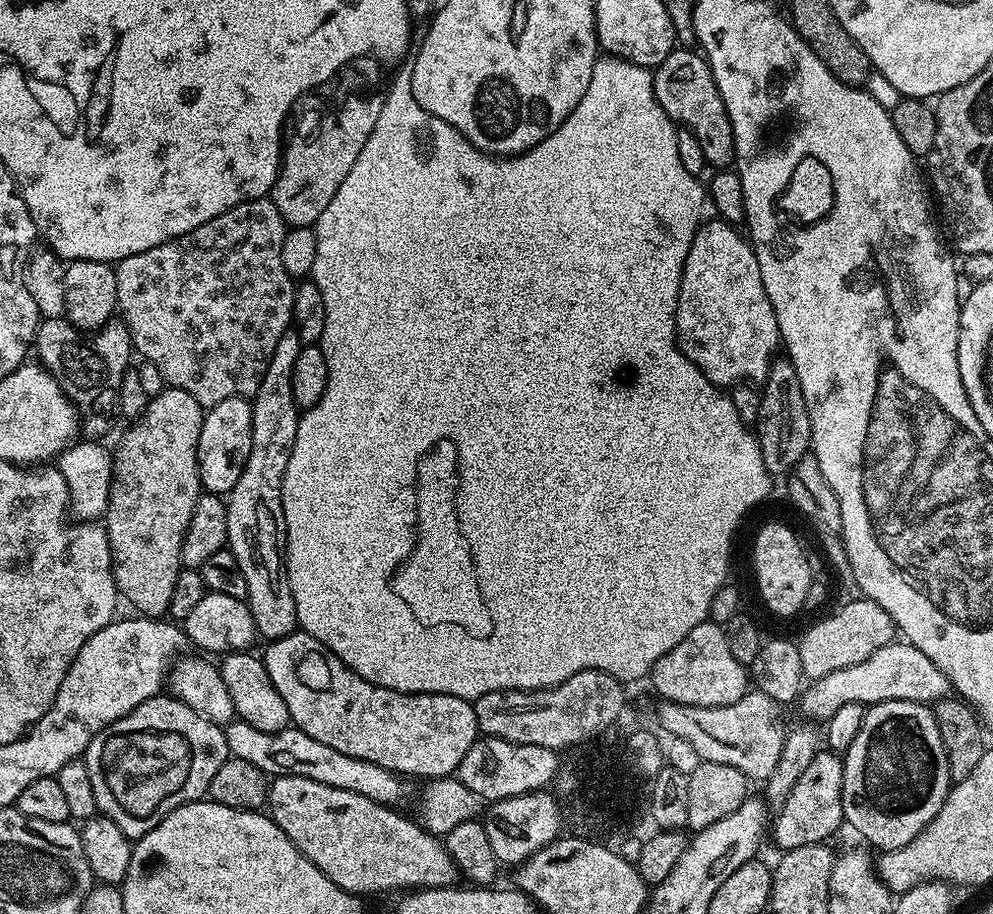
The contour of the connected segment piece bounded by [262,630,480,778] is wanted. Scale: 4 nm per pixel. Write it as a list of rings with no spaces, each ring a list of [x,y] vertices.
[[[302,630],[280,636],[276,640],[271,641],[267,647],[268,649],[262,652],[262,659],[266,666],[266,674],[270,674],[270,682],[274,682],[278,694],[282,694],[282,699],[286,701],[286,710],[290,710],[291,723],[299,728],[300,731],[310,734],[310,738],[314,738],[334,750],[342,750],[342,754],[350,754],[350,758],[362,758],[366,762],[374,762],[378,766],[382,766],[386,770],[397,773],[404,778],[409,778],[408,776],[439,778],[441,776],[452,776],[453,773],[459,769],[462,758],[466,758],[466,750],[470,750],[470,746],[478,739],[480,727],[476,721],[476,710],[471,700],[463,700],[462,698],[451,696],[450,694],[399,692],[398,690],[390,690],[389,688],[383,688],[377,684],[366,682],[366,678],[354,674],[354,670],[347,668],[329,648],[322,646],[322,642],[318,642],[318,638],[314,638]]]

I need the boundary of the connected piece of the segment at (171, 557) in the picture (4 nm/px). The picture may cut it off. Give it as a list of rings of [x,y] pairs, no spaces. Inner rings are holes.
[[[165,386],[157,396],[149,399],[143,414],[127,425],[120,445],[114,448],[108,511],[102,523],[108,530],[117,593],[123,599],[125,596],[141,616],[163,617],[174,594],[174,582],[178,582],[182,542],[186,538],[194,506],[202,495],[198,474],[198,434],[202,434],[204,413],[205,409],[194,402],[186,390]]]

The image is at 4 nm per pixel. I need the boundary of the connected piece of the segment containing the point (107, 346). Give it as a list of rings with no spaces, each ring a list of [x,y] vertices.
[[[57,314],[49,320],[48,317],[41,319],[36,327],[34,356],[36,352],[35,359],[59,382],[60,389],[76,405],[82,421],[83,435],[88,438],[104,438],[112,428],[112,419],[117,419],[118,416],[116,399],[124,373],[129,367],[128,359],[134,356],[132,339],[120,318],[109,320],[99,329],[100,356],[92,352],[90,345],[83,344],[80,336],[78,329],[63,315]]]

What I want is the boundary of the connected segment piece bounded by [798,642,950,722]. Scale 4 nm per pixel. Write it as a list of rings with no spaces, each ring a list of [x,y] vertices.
[[[893,642],[882,646],[882,650],[874,650],[874,654],[858,666],[846,666],[842,670],[834,670],[834,674],[811,681],[803,689],[798,708],[808,715],[805,717],[820,716],[821,721],[827,722],[830,714],[834,714],[838,706],[846,706],[846,702],[871,706],[887,700],[909,700],[915,704],[931,705],[945,699],[949,692],[946,674],[942,674],[942,670],[938,670],[922,650],[907,642]]]

